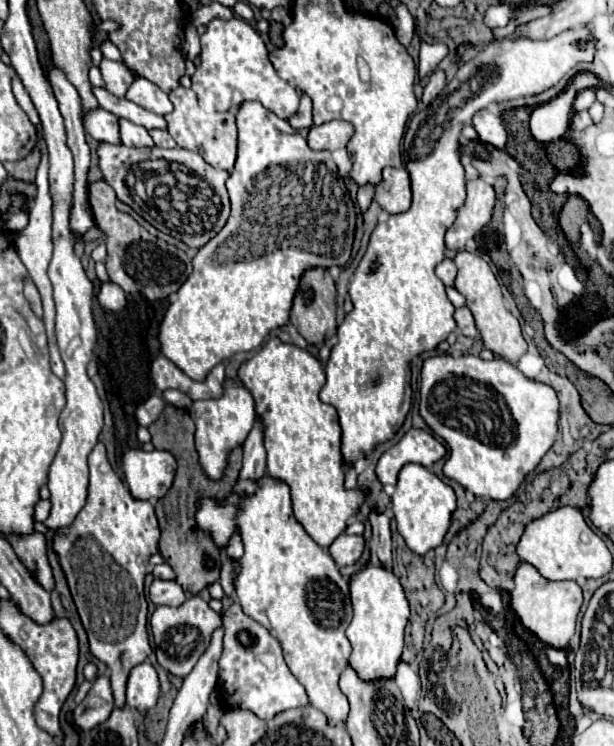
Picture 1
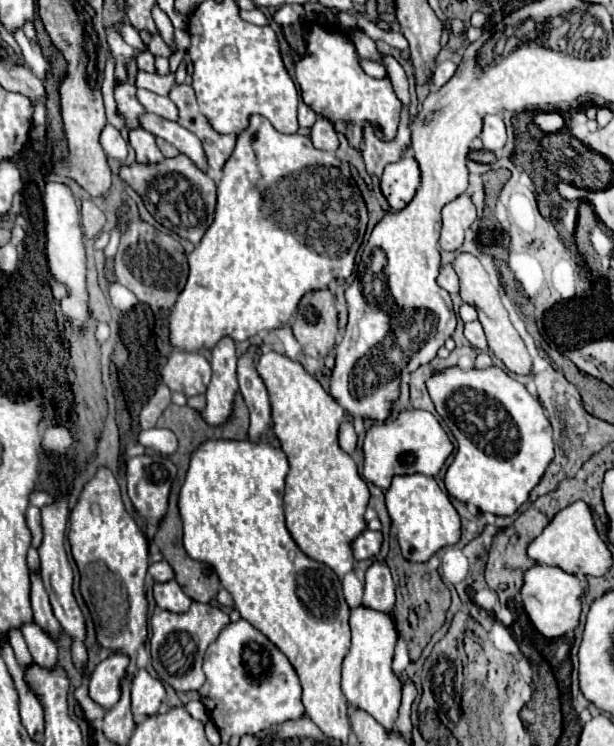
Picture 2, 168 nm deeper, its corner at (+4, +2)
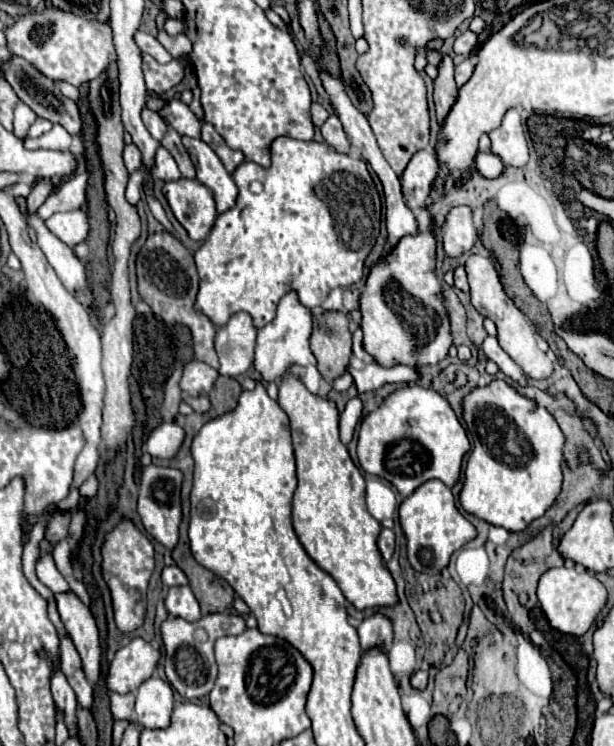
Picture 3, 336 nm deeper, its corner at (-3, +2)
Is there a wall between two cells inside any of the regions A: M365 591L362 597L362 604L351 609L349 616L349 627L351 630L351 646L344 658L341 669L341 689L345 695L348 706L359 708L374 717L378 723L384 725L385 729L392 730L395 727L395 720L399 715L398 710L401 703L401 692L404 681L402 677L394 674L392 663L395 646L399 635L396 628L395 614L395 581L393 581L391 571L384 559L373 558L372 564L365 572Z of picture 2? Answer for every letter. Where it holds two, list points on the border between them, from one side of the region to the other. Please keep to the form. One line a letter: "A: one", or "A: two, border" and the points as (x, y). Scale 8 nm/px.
A: two, border (362, 604), (375, 608), (378, 611), (392, 612)

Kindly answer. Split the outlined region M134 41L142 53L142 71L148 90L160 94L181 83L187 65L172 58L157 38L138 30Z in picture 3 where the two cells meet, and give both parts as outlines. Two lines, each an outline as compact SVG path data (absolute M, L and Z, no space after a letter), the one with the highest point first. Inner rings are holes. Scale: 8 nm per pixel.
M138 30L134 35L134 41L142 54L151 55L158 63L167 64L172 60L165 47L151 34Z
M142 54L142 71L146 87L158 94L169 91L181 83L186 66L178 58L172 58L167 64L161 64L151 55Z

